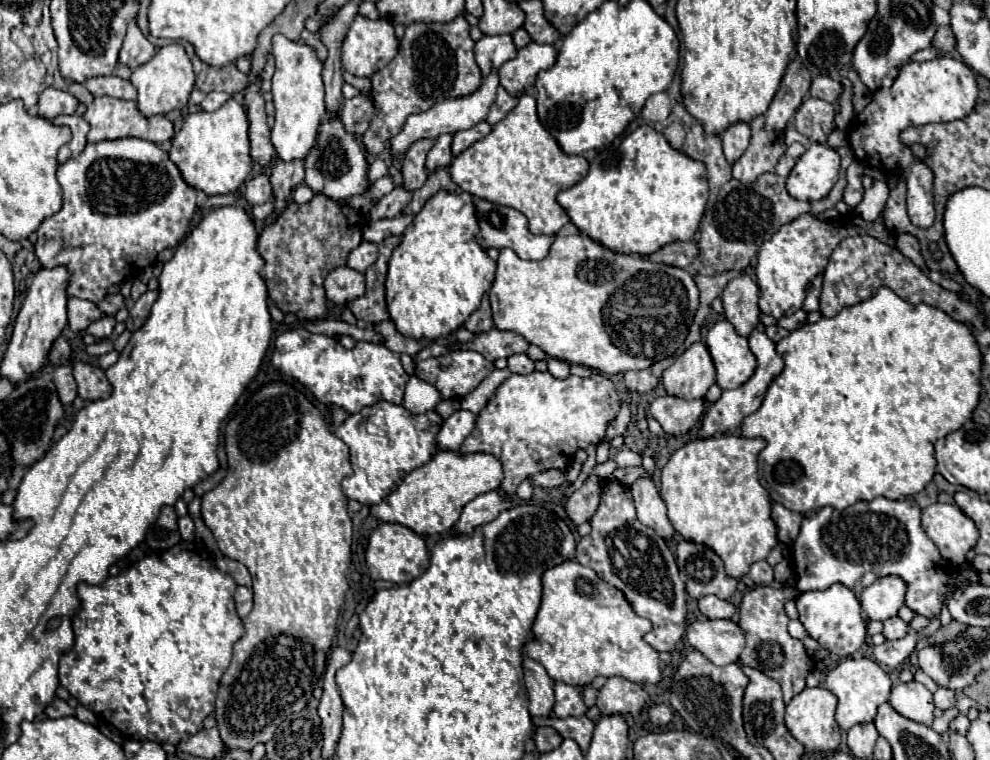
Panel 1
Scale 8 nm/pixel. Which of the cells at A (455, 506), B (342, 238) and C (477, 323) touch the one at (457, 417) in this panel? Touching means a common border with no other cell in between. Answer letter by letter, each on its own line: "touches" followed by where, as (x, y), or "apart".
A: touches (446, 449)
B: apart
C: apart

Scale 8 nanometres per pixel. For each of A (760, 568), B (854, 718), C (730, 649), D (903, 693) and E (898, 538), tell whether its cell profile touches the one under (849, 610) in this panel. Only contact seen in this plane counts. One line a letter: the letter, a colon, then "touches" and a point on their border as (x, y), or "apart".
A: apart
B: touches (848, 656)
C: apart
D: apart
E: touches (830, 586)

